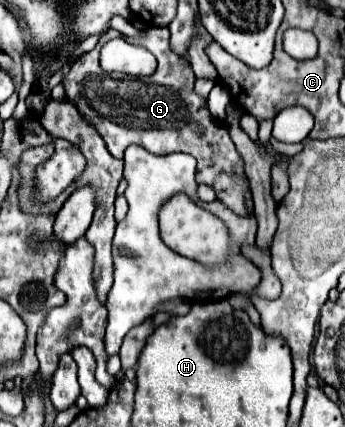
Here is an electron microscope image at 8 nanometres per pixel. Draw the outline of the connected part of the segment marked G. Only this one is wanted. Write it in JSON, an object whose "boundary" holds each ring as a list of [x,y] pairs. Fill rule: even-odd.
{"boundary":[[[148,27],[148,31],[142,31],[140,37],[124,37],[129,42],[146,47],[158,59],[156,73],[140,79],[128,75],[110,75],[100,69],[100,47],[116,37],[123,36],[118,31],[104,33],[94,51],[80,55],[72,63],[70,73],[64,79],[66,97],[76,105],[82,117],[98,129],[114,157],[122,159],[124,149],[132,143],[156,155],[188,153],[198,161],[196,183],[210,185],[216,191],[216,197],[234,213],[242,217],[252,215],[252,209],[246,207],[248,177],[244,173],[244,159],[236,151],[228,127],[210,115],[206,97],[194,91],[194,71],[170,49],[168,29]]]}

